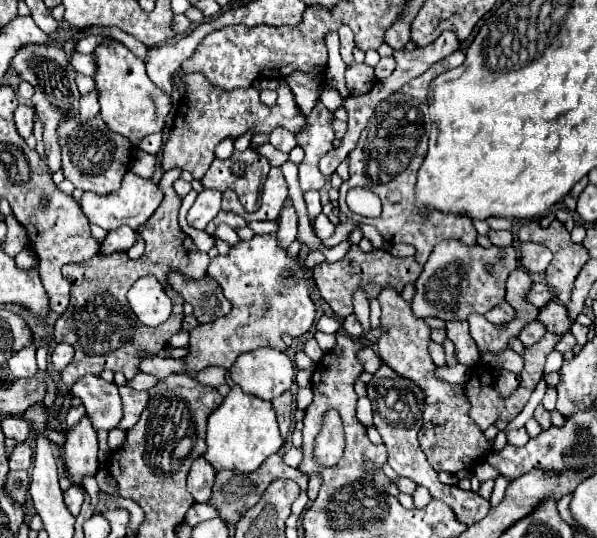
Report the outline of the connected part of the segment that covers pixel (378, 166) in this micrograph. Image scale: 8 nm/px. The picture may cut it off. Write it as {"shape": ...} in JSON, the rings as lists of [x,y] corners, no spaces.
{"shape":[[[458,50],[458,52],[450,54],[450,56],[446,56],[444,60],[436,62],[434,66],[430,66],[424,74],[420,74],[420,76],[414,78],[414,80],[410,80],[410,82],[404,84],[398,92],[394,92],[388,100],[384,100],[384,102],[380,102],[380,104],[376,106],[374,116],[372,116],[372,120],[368,120],[368,126],[364,128],[358,146],[356,146],[356,148],[350,152],[350,156],[348,156],[348,158],[350,158],[350,180],[340,186],[340,212],[344,212],[344,214],[350,214],[350,212],[352,212],[348,210],[348,206],[346,206],[346,192],[348,192],[350,188],[362,186],[362,188],[368,188],[368,190],[372,190],[374,194],[380,196],[382,212],[378,218],[368,218],[368,220],[374,220],[374,222],[369,225],[374,225],[377,230],[380,226],[380,234],[381,230],[384,230],[384,238],[386,238],[388,242],[394,244],[412,244],[412,246],[416,248],[416,260],[418,260],[420,264],[424,264],[424,262],[428,260],[428,256],[432,254],[434,246],[440,244],[440,242],[444,242],[444,240],[458,240],[458,242],[464,242],[464,244],[468,244],[468,246],[478,246],[478,242],[476,242],[478,232],[476,232],[472,220],[468,220],[466,216],[452,216],[452,214],[450,214],[450,216],[448,216],[448,214],[444,216],[444,214],[438,214],[438,212],[420,212],[420,210],[416,208],[416,204],[414,204],[416,172],[418,172],[418,168],[420,168],[420,164],[422,164],[422,160],[424,160],[424,156],[426,156],[428,134],[430,134],[430,126],[432,126],[432,120],[430,120],[430,116],[428,116],[428,102],[426,102],[426,100],[428,100],[428,86],[430,86],[430,82],[432,82],[434,76],[438,76],[438,74],[442,74],[442,72],[446,72],[446,70],[452,70],[452,68],[460,66],[462,62],[464,62],[464,54]]]}

